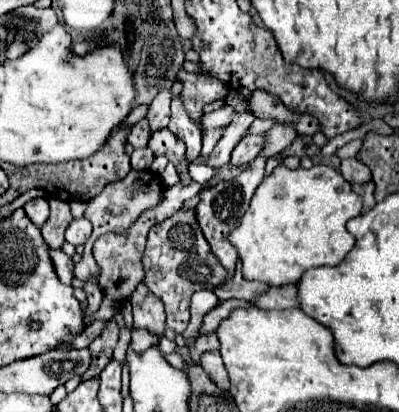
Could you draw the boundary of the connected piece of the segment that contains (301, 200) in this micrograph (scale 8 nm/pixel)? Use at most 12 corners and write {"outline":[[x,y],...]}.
{"outline":[[278,166],[228,236],[246,280],[336,266],[362,198],[334,168]]}

